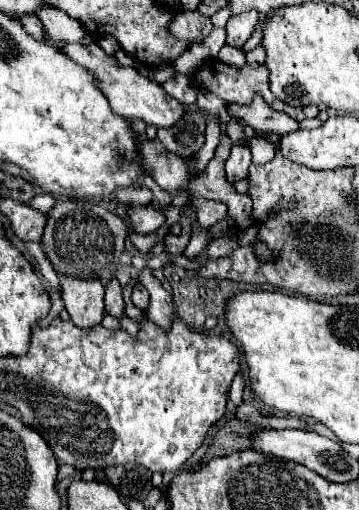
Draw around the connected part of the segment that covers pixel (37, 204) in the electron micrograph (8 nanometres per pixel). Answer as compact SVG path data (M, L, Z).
M42 193L42 195L36 195L28 205L30 205L32 209L36 209L36 211L48 213L48 211L52 209L52 205L54 205L54 197L48 195L48 193Z

